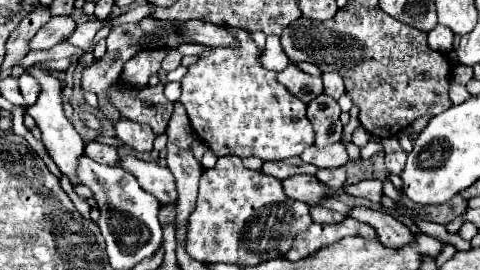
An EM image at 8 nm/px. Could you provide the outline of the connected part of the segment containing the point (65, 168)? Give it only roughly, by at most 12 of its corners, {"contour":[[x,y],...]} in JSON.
{"contour":[[32,68],[40,84],[28,114],[50,158],[78,184],[84,142],[64,116],[62,84]]}

